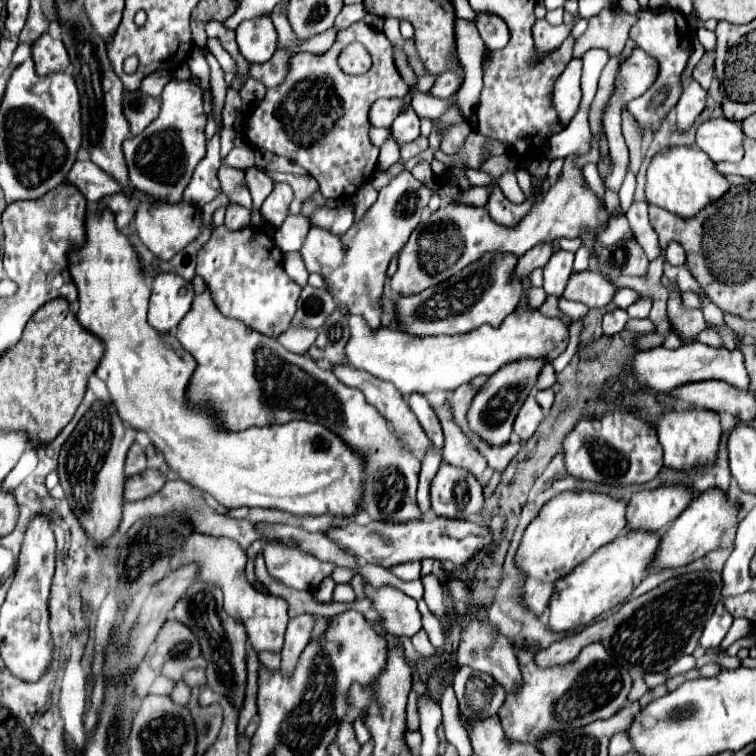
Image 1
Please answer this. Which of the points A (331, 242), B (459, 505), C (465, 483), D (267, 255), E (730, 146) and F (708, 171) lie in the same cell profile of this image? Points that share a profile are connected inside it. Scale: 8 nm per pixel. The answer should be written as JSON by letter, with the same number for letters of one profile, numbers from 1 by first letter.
{"A":1,"B":2,"C":2,"D":3,"E":4,"F":5}

